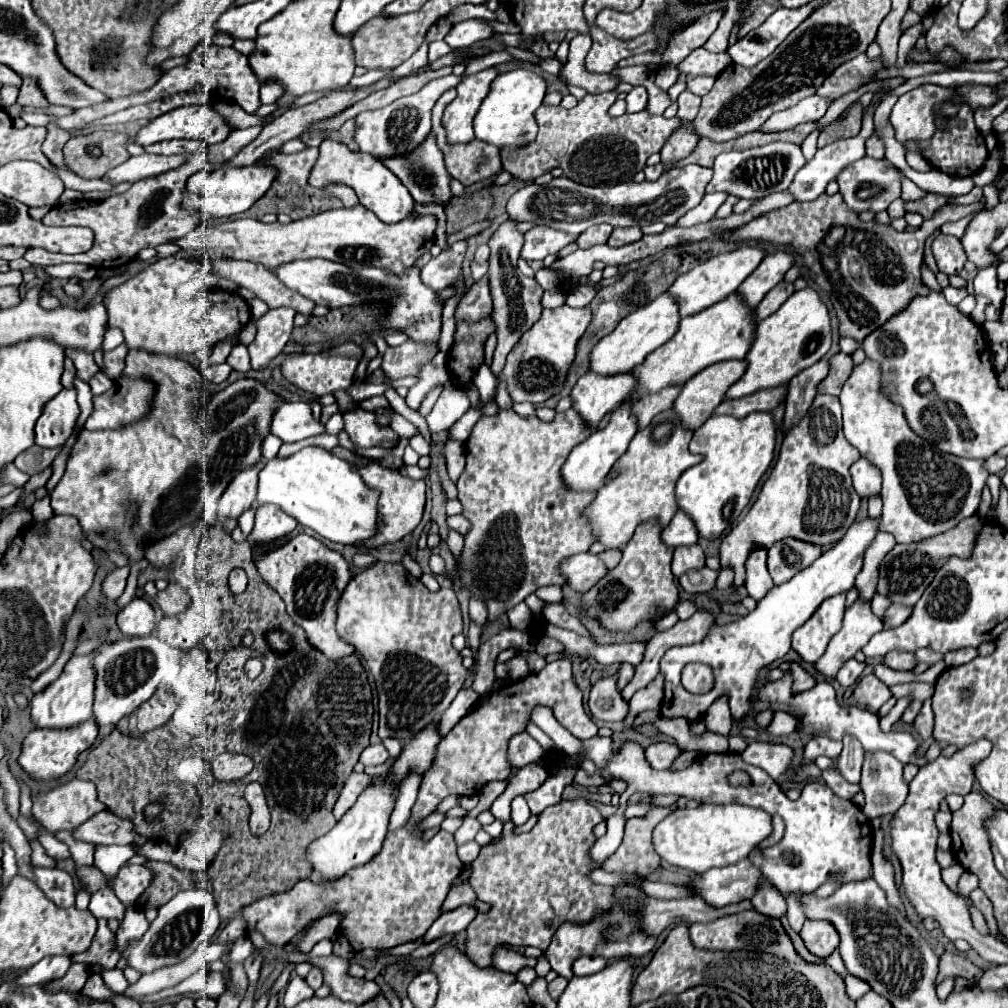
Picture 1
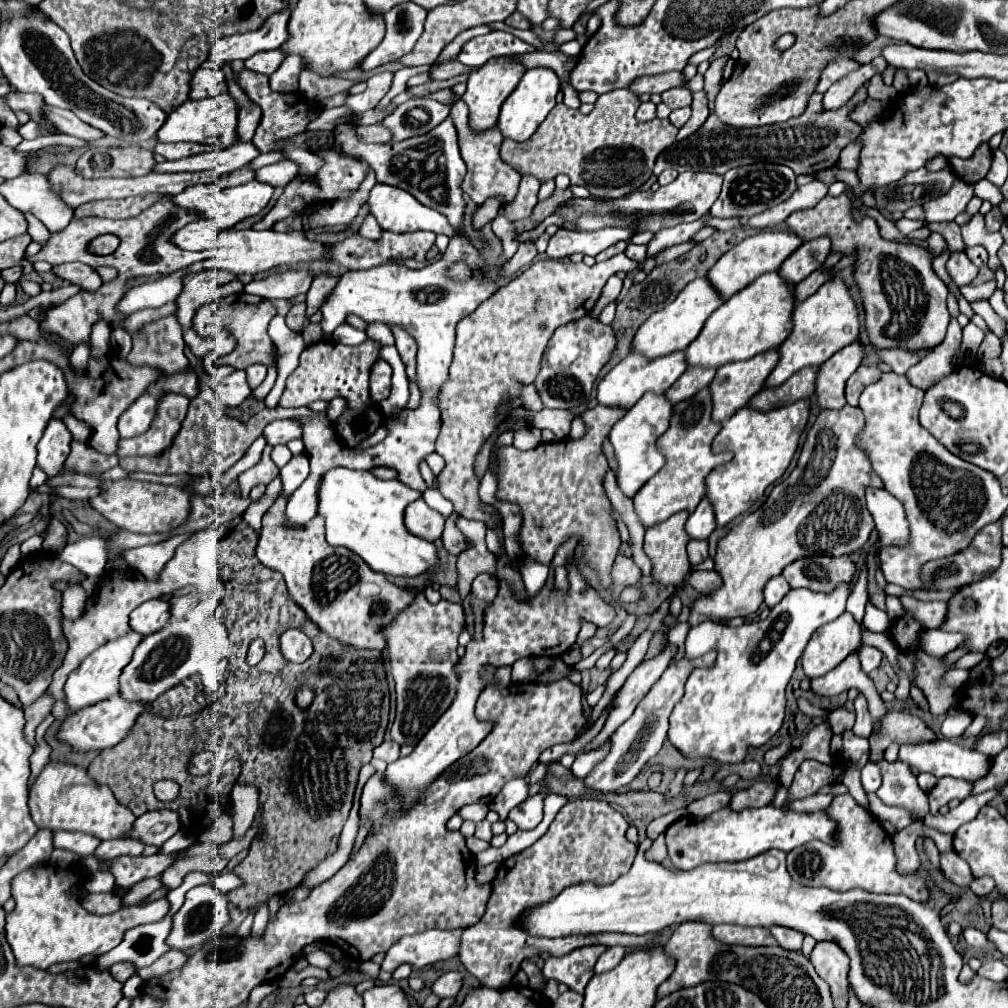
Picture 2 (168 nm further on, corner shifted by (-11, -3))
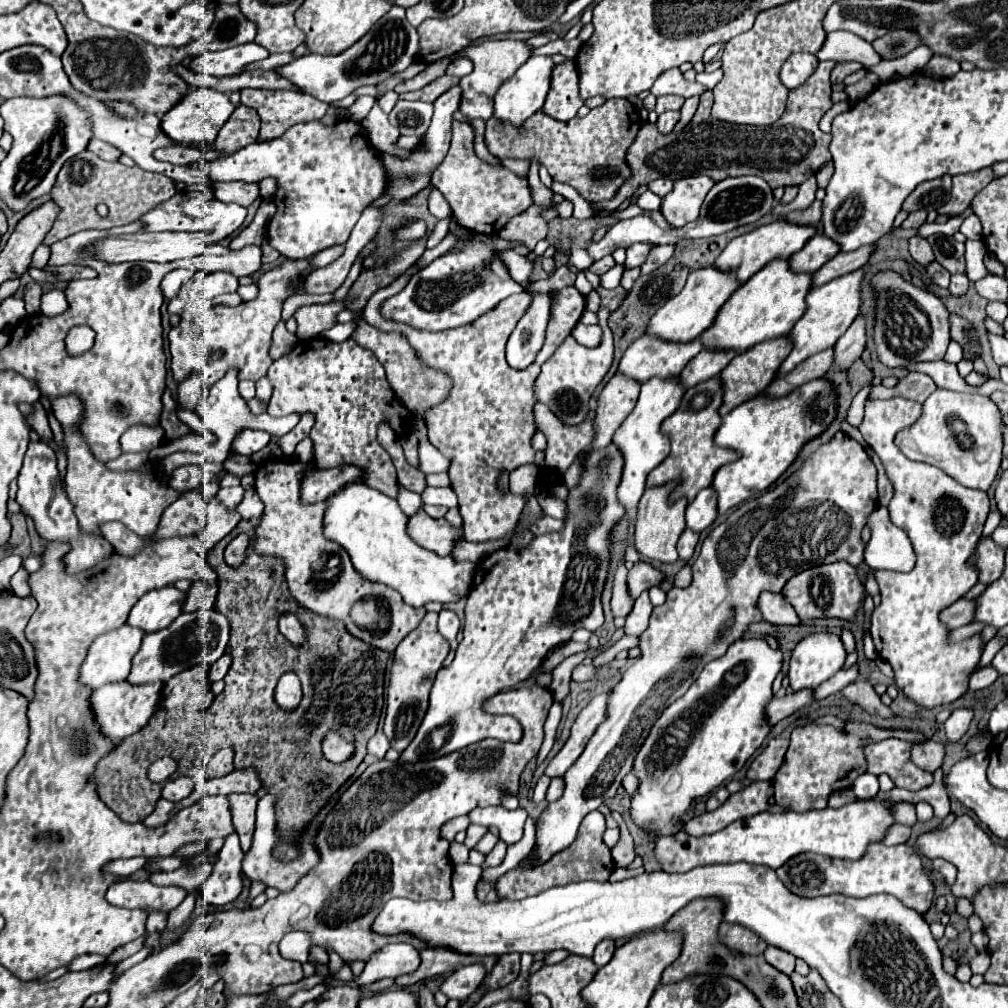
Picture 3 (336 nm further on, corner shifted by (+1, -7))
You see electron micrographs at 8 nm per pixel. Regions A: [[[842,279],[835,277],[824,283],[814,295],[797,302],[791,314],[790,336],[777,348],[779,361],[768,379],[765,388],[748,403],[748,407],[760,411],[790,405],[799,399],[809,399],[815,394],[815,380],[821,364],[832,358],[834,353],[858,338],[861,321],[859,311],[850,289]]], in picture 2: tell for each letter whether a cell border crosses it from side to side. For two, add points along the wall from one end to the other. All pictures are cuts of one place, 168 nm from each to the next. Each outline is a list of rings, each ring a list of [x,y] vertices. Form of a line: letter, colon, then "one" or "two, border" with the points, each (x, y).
A: two, border (820, 366), (804, 366), (780, 385), (767, 386), (765, 388)

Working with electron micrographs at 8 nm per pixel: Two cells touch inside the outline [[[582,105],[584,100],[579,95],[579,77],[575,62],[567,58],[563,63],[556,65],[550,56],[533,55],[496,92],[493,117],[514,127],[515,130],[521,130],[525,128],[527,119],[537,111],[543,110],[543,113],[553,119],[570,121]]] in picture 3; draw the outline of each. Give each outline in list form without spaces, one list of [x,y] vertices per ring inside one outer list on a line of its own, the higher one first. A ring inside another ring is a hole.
[[[533,55],[516,70],[512,78],[506,80],[506,83],[498,89],[494,97],[493,117],[499,119],[499,122],[505,122],[514,127],[515,130],[525,128],[528,118],[532,117],[537,111],[543,110],[545,99],[550,88],[551,70],[555,63],[550,56]]]
[[[567,58],[551,70],[550,88],[543,105],[543,113],[553,119],[570,121],[584,105],[579,95],[579,77],[575,62]]]

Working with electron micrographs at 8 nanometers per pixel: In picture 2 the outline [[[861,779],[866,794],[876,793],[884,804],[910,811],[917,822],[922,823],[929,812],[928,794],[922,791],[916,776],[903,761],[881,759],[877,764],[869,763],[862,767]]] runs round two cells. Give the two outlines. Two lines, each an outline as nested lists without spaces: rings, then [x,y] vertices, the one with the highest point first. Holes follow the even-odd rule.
[[[881,759],[877,767],[881,770],[882,786],[876,790],[876,796],[886,805],[910,811],[916,821],[922,823],[929,812],[929,797],[919,787],[909,765],[900,760],[889,762]]]
[[[867,764],[861,769],[862,788],[866,794],[875,793],[882,786],[882,774],[877,764]]]

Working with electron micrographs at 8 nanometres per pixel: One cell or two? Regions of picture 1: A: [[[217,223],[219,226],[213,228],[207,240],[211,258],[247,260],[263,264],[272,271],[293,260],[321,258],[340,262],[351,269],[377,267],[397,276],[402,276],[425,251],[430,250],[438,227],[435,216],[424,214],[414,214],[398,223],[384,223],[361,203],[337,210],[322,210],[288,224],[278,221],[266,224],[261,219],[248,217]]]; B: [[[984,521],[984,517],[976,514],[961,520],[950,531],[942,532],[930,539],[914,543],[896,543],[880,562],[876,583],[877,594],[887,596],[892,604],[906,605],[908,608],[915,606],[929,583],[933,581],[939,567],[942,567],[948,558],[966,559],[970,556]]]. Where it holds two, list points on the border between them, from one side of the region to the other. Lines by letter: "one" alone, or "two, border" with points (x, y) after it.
A: one
B: one

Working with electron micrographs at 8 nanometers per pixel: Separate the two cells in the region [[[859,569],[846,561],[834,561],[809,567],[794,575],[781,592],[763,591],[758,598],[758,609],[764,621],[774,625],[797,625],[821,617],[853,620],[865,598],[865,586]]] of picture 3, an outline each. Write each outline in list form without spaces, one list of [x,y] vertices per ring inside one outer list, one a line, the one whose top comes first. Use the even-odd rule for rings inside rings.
[[[846,561],[809,567],[789,579],[781,593],[794,607],[802,623],[821,617],[853,620],[866,595],[862,575],[858,577],[858,572],[857,567]]]
[[[763,591],[758,598],[758,609],[761,611],[761,615],[764,621],[774,625],[797,625],[801,623],[801,619],[798,618],[798,614],[794,610],[794,607],[790,605],[790,602],[782,595],[781,592]]]

